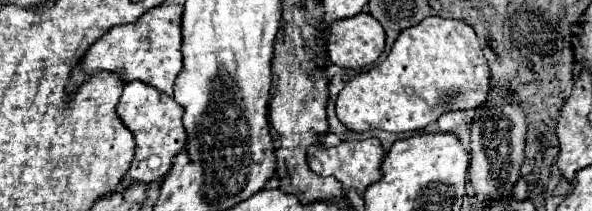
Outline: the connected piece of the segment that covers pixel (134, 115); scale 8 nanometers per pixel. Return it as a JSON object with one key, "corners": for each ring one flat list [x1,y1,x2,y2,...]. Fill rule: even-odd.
{"corners":[[133,80,133,82,127,82,123,88,123,96,117,104,117,114,123,120,123,124,133,132,135,142,137,142,131,168,127,176,123,178,121,186,127,188,127,184,133,180,151,182,159,176,165,176,171,168,173,156,179,154,187,142,187,132,183,126,183,108,161,90,145,82]]}

